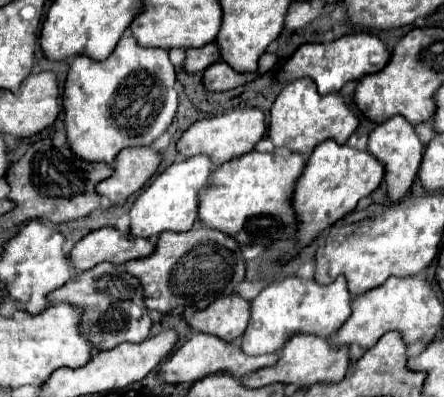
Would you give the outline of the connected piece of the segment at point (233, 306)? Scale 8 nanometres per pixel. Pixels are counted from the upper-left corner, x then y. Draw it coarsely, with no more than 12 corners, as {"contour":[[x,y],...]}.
{"contour":[[237,293],[185,309],[193,329],[235,341],[251,303]]}

